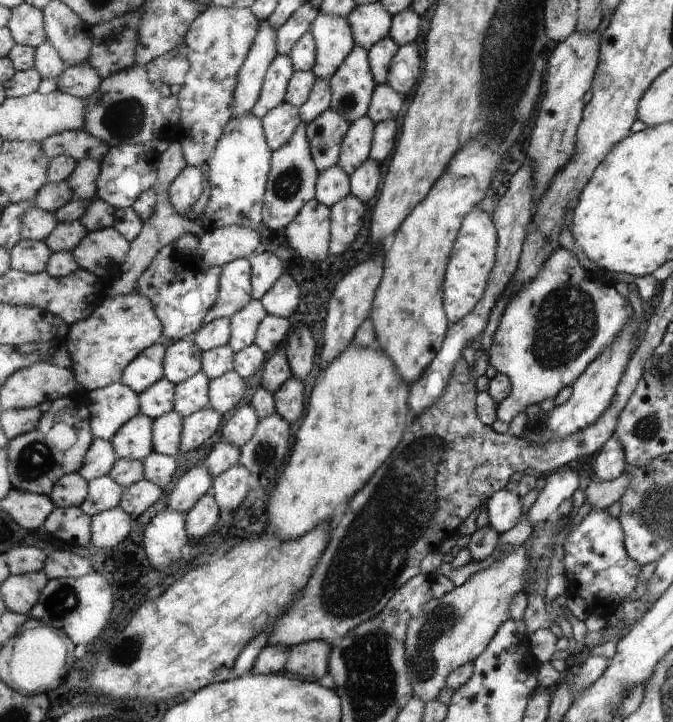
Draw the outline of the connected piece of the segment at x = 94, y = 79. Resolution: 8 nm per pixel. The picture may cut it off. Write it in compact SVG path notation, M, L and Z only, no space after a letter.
M90 63L69 67L58 80L60 91L82 99L90 99L103 82L98 70Z

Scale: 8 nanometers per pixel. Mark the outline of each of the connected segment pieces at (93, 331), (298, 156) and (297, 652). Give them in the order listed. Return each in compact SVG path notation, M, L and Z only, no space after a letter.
M135 291L109 297L90 318L74 324L67 339L79 387L89 392L123 383L132 362L160 343L163 330L156 304L146 294Z
M301 121L291 141L271 154L271 178L267 182L267 193L264 194L265 227L274 230L286 229L298 217L306 202L315 199L315 186L318 184L319 174L312 159L307 125Z
M324 640L290 647L285 671L298 676L314 676L320 680L331 668L332 646Z

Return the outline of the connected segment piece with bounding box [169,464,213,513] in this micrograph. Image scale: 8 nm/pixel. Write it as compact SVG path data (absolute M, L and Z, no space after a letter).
M196 465L176 482L176 486L170 494L169 506L187 513L208 490L211 490L212 484L213 479L210 472L206 470L206 466Z

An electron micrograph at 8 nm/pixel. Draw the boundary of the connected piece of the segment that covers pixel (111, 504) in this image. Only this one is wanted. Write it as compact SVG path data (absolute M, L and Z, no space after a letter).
M102 476L91 482L91 494L81 507L92 518L102 512L121 506L125 489L111 476Z

